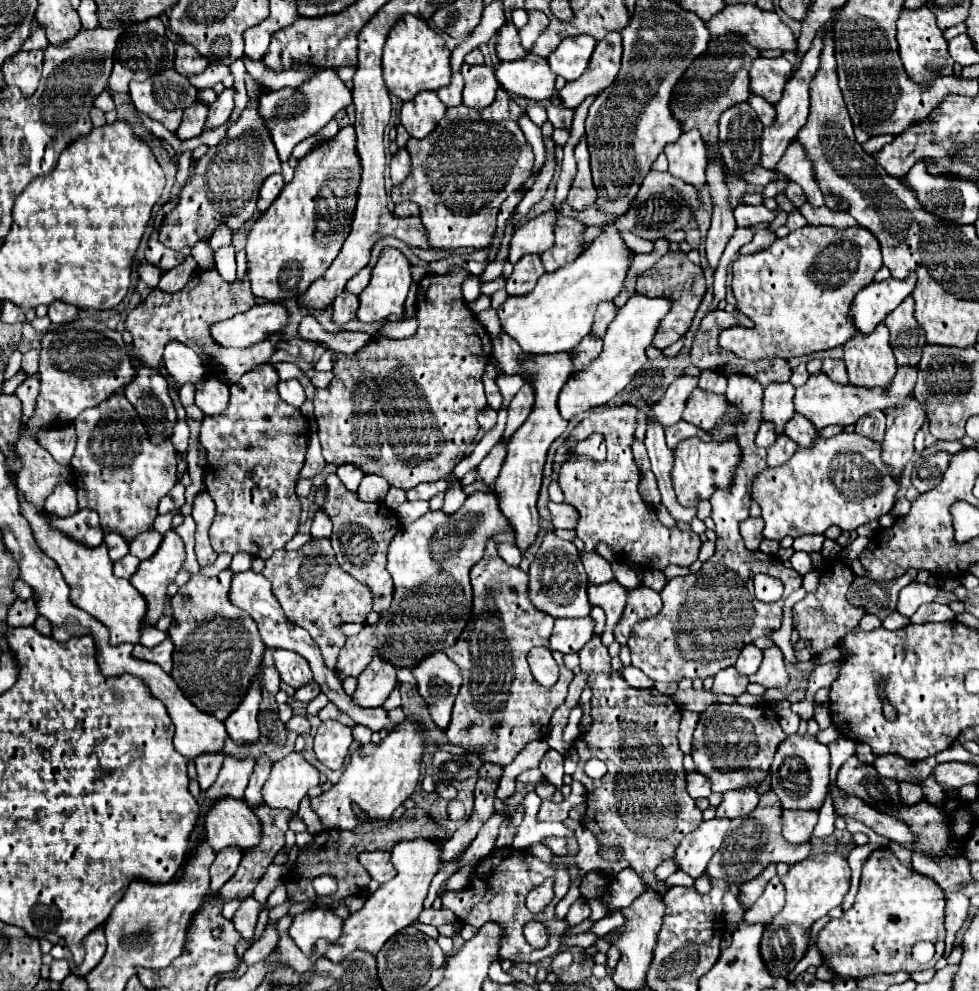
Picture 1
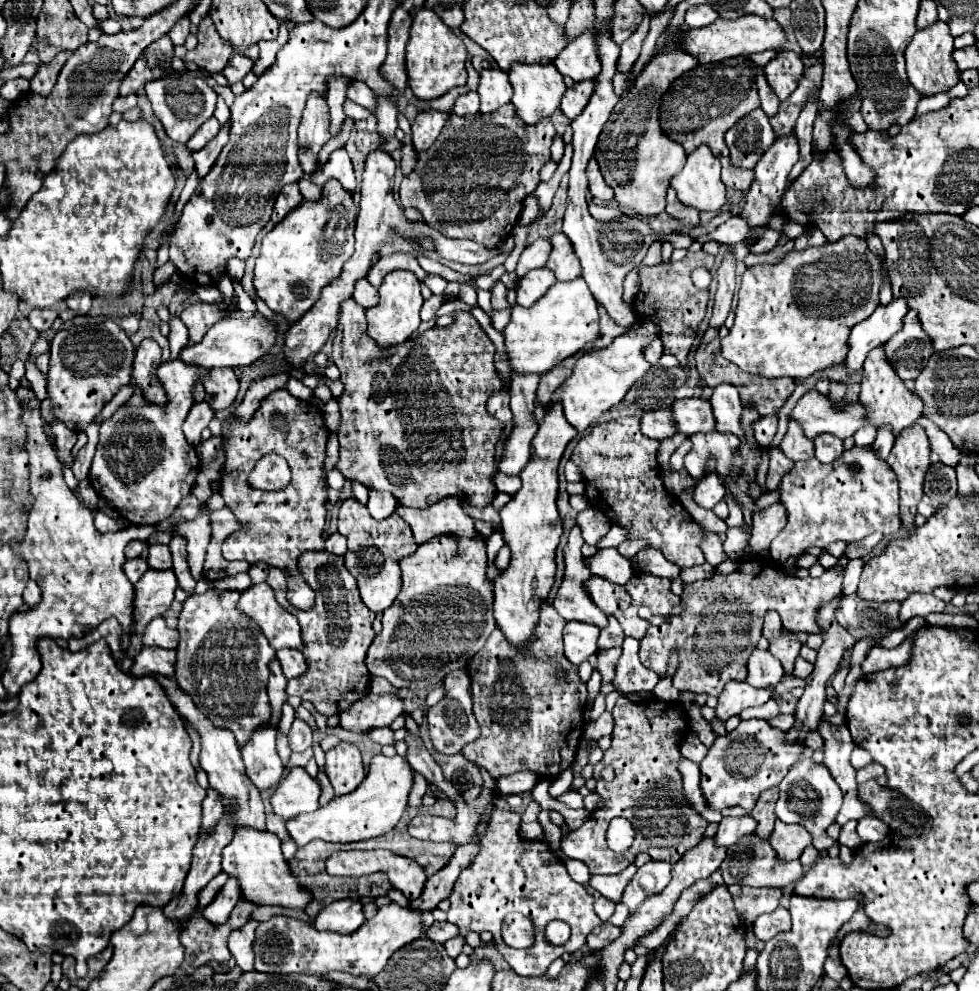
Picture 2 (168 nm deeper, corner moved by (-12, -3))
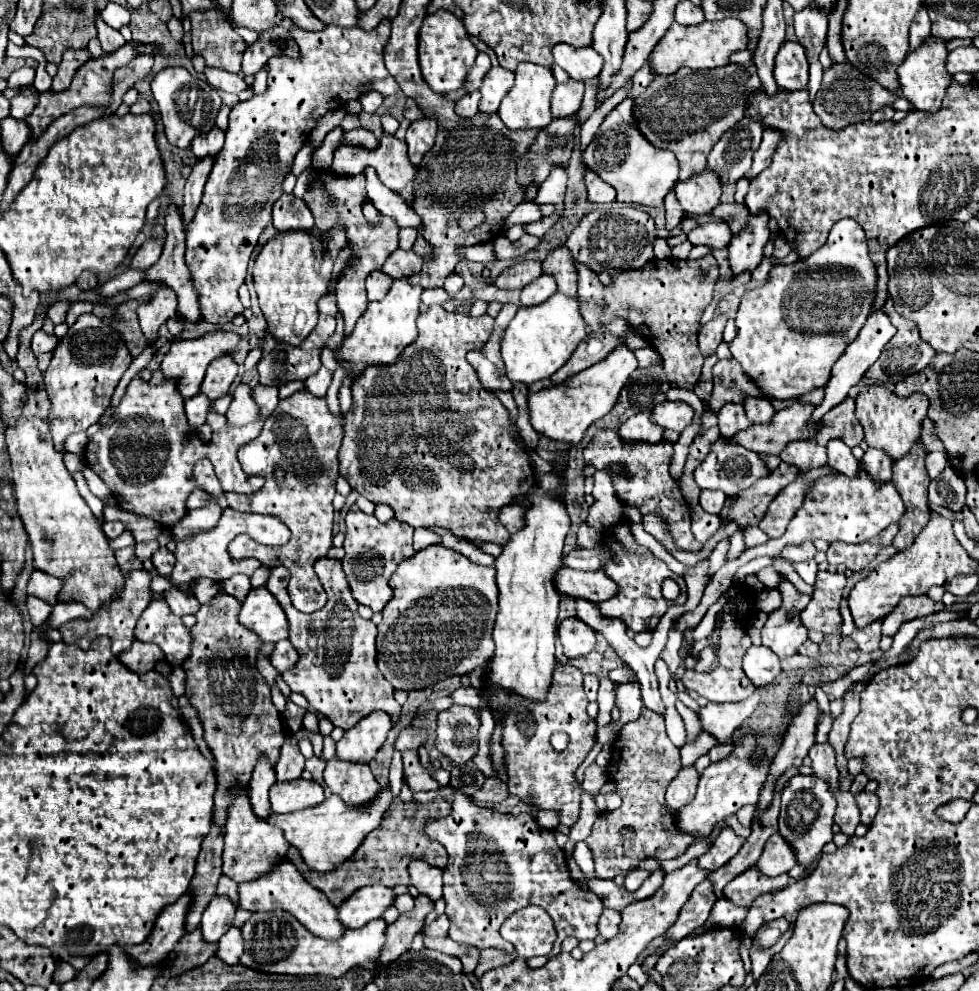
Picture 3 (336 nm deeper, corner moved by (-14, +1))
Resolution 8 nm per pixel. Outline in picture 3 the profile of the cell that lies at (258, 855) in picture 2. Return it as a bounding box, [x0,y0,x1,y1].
[238,859,346,941]

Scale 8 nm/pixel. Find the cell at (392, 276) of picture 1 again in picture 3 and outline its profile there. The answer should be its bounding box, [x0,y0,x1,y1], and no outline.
[336,279,424,381]

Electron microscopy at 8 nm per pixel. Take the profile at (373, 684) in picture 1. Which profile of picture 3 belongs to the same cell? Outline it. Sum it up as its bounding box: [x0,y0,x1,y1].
[336,711,390,763]

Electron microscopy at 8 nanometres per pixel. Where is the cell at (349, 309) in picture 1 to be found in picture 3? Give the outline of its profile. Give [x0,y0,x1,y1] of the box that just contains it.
[366,271,394,301]

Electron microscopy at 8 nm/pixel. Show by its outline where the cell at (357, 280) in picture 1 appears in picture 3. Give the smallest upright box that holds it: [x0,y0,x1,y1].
[382,249,422,279]

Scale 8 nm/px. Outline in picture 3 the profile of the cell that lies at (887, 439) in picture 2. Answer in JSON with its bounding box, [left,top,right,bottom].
[860,449,892,485]

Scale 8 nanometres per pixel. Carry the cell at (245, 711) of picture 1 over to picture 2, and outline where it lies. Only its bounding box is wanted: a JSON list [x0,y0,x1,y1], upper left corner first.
[242,723,284,789]

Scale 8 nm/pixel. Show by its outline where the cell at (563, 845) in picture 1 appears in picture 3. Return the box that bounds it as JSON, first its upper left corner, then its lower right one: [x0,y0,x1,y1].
[586,707,690,879]

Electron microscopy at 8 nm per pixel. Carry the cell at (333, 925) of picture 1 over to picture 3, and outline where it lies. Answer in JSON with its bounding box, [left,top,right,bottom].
[340,885,396,929]

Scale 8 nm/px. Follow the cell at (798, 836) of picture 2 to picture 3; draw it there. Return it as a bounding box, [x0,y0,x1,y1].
[756,833,796,877]

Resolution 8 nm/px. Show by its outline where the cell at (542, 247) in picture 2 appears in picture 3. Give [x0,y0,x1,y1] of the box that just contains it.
[496,261,542,289]

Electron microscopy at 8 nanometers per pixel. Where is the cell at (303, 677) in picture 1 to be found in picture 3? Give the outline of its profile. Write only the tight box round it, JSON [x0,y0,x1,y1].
[270,639,296,671]

